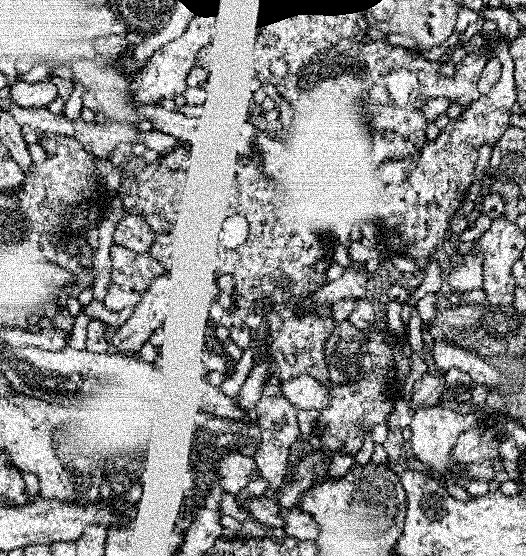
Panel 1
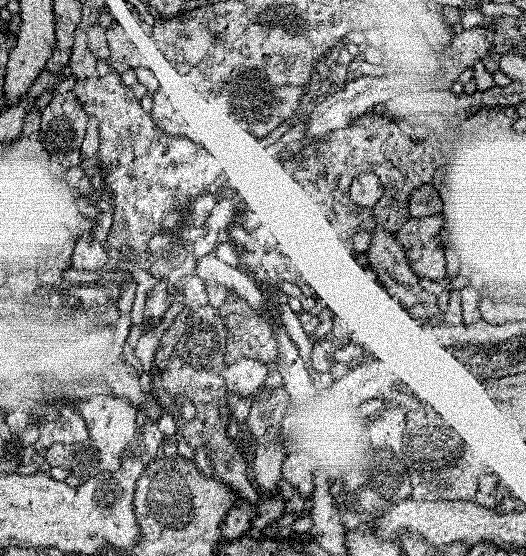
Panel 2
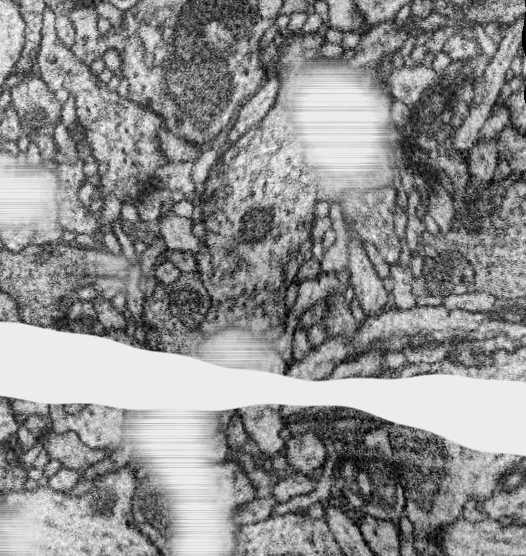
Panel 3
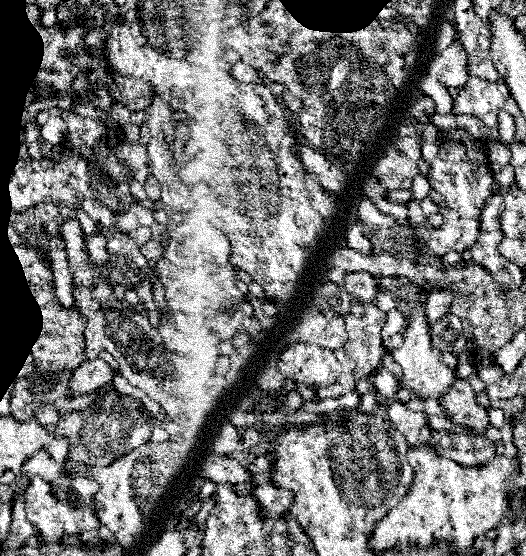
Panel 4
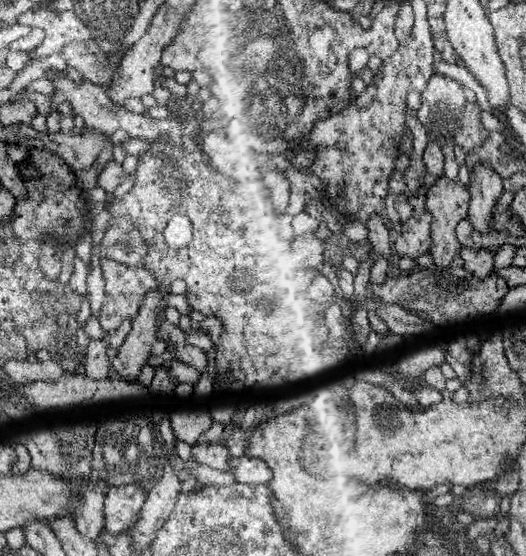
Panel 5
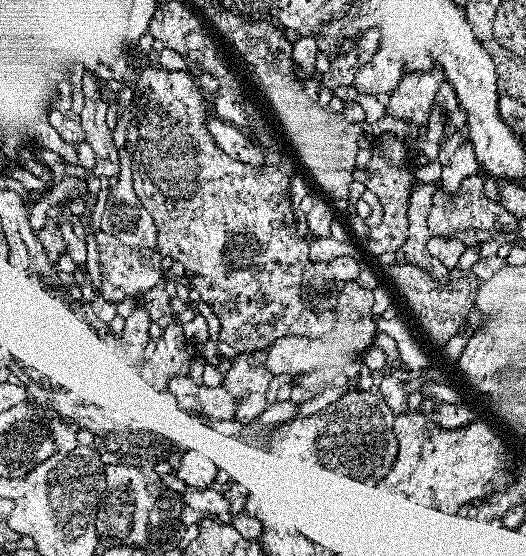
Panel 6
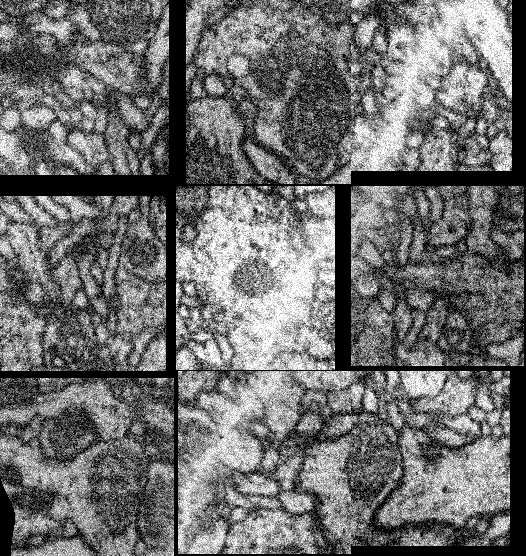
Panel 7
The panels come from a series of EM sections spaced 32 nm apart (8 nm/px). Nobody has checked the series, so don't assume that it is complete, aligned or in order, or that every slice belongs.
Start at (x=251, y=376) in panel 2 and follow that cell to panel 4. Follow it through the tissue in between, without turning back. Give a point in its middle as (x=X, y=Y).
(x=310, y=365)

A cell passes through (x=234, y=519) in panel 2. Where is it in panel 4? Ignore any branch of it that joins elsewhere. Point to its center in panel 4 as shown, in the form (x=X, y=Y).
(x=274, y=502)

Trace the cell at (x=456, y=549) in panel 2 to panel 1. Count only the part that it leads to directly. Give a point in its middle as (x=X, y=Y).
(x=64, y=555)

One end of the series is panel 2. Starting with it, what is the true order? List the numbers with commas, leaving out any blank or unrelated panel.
2, 1, 5, 3, 7, 6, 4

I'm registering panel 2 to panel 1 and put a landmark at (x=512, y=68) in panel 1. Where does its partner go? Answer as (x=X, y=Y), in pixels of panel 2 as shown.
(x=76, y=35)

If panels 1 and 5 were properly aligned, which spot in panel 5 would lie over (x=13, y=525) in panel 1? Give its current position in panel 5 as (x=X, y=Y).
(x=8, y=500)

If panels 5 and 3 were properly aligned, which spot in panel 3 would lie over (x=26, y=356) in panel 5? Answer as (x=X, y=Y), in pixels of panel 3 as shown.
(x=474, y=290)

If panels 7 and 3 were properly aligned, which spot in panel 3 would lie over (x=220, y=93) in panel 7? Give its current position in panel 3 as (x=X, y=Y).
(x=292, y=30)

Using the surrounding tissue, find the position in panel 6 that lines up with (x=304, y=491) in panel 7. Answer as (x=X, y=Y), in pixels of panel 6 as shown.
(x=255, y=514)

